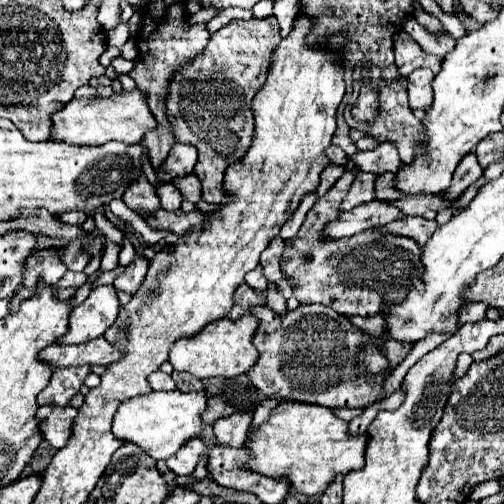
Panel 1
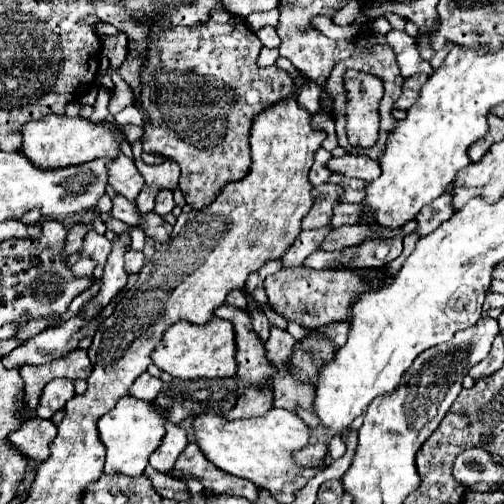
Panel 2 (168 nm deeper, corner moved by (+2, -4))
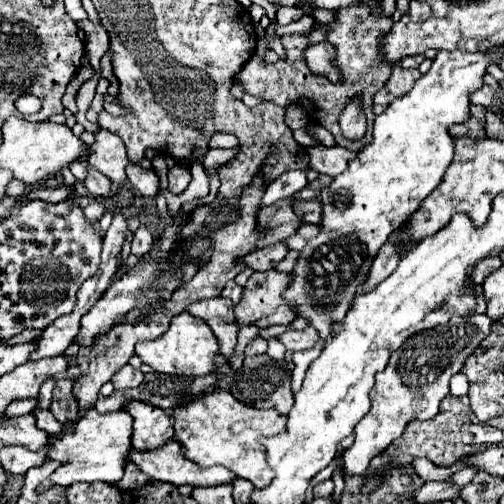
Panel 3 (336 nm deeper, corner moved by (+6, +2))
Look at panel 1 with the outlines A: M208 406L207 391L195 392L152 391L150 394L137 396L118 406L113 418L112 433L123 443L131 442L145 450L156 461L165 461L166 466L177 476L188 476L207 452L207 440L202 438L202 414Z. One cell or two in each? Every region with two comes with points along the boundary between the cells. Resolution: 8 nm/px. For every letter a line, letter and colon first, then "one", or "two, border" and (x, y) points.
A: two, border (201, 437), (192, 437), (165, 461)

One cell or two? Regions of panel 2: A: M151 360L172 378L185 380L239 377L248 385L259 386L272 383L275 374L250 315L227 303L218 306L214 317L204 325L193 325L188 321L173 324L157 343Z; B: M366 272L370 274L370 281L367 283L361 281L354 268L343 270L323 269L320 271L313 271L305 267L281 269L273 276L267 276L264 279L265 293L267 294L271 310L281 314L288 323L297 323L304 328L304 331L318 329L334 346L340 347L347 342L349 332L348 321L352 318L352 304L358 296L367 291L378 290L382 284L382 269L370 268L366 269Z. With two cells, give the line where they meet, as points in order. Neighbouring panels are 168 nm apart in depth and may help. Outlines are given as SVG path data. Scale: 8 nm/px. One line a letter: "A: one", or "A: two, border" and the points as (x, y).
A: two, border (214, 317), (226, 319), (234, 331), (236, 376)
B: two, border (347, 321), (345, 319), (333, 321), (317, 328)

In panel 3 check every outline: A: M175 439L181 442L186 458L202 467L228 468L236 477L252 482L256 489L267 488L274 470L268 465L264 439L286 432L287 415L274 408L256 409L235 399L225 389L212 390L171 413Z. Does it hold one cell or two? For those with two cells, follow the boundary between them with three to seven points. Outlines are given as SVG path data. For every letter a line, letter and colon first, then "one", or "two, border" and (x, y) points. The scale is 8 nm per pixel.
A: one

